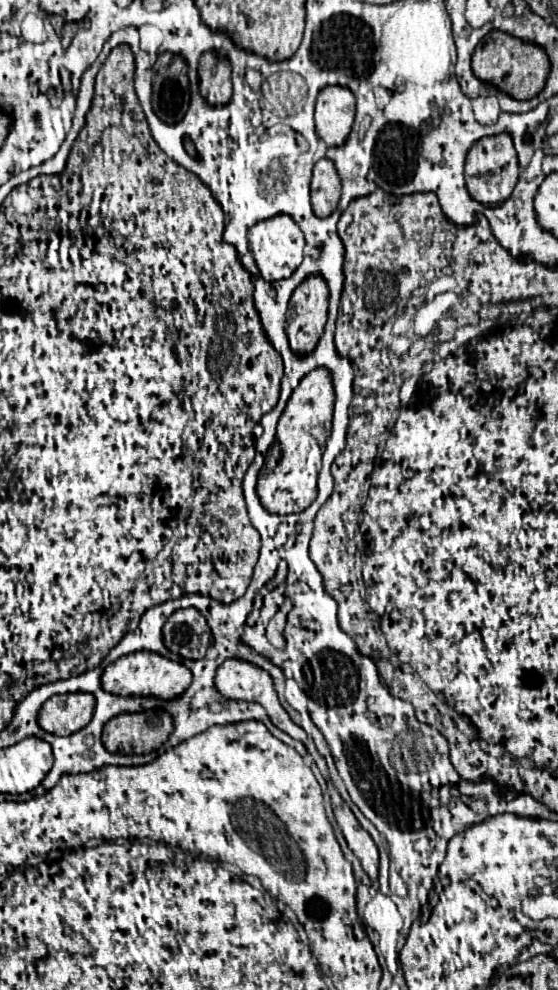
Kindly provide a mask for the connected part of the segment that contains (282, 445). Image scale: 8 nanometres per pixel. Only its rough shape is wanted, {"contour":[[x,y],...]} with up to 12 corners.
{"contour":[[318,368],[292,392],[258,476],[270,514],[316,498],[334,390]]}

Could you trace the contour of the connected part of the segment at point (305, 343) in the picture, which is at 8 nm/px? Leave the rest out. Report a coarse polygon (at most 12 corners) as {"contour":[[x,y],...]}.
{"contour":[[306,278],[288,306],[286,334],[298,356],[314,352],[328,308],[324,278]]}

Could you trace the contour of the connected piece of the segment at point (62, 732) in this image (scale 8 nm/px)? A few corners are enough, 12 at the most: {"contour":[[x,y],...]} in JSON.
{"contour":[[52,696],[38,726],[54,736],[82,730],[94,714],[94,696]]}

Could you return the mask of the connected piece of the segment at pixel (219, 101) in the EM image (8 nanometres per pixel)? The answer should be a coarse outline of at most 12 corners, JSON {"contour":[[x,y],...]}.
{"contour":[[206,52],[200,94],[210,106],[232,100],[230,64]]}

